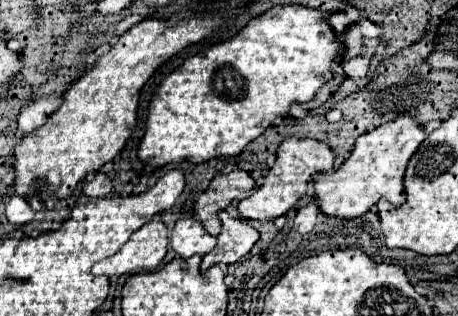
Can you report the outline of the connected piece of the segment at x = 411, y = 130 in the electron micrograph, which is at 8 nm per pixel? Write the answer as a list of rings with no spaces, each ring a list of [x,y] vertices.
[[[401,114],[401,118],[377,126],[373,132],[361,134],[355,142],[355,150],[339,170],[319,172],[313,176],[315,198],[319,200],[321,212],[339,218],[357,218],[375,206],[379,198],[387,198],[393,206],[401,206],[407,198],[403,186],[407,162],[425,138],[427,132],[409,114]]]

